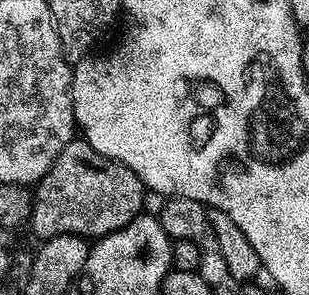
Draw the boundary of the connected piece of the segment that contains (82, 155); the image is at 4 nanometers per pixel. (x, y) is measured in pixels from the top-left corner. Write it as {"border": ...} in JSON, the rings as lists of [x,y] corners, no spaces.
{"border":[[[73,137],[58,153],[58,161],[35,184],[30,227],[36,230],[40,241],[59,235],[78,235],[95,241],[137,219],[144,210],[145,192],[146,183],[141,176],[117,159],[98,153],[83,137]]]}

